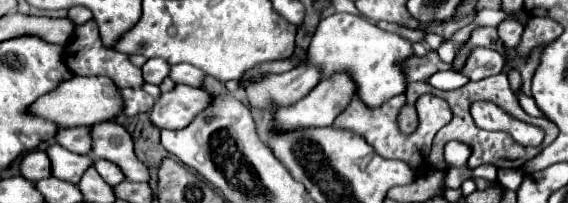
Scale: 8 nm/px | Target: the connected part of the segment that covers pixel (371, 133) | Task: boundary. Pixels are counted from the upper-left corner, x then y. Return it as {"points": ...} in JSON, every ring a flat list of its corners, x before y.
{"points":[[396,95,392,97,390,101,386,101,380,109,364,109,364,105,360,103,360,99,354,97,350,104,336,117,334,121,334,127,336,129,344,129,344,131,352,131,360,137,364,137,372,147,374,151,384,157,384,159,400,159,408,165,412,165,412,169,416,169,416,173,422,173,426,167,428,167,428,153,430,153,430,145,432,145,432,139,436,135,436,131,440,127,444,127,450,119,452,119,452,111,448,109,448,103,440,97,434,95,434,131,432,129,422,129,422,131,416,131,412,133,410,137,402,135,396,127,396,113,400,111,400,107,406,103,406,97,404,95]]}

